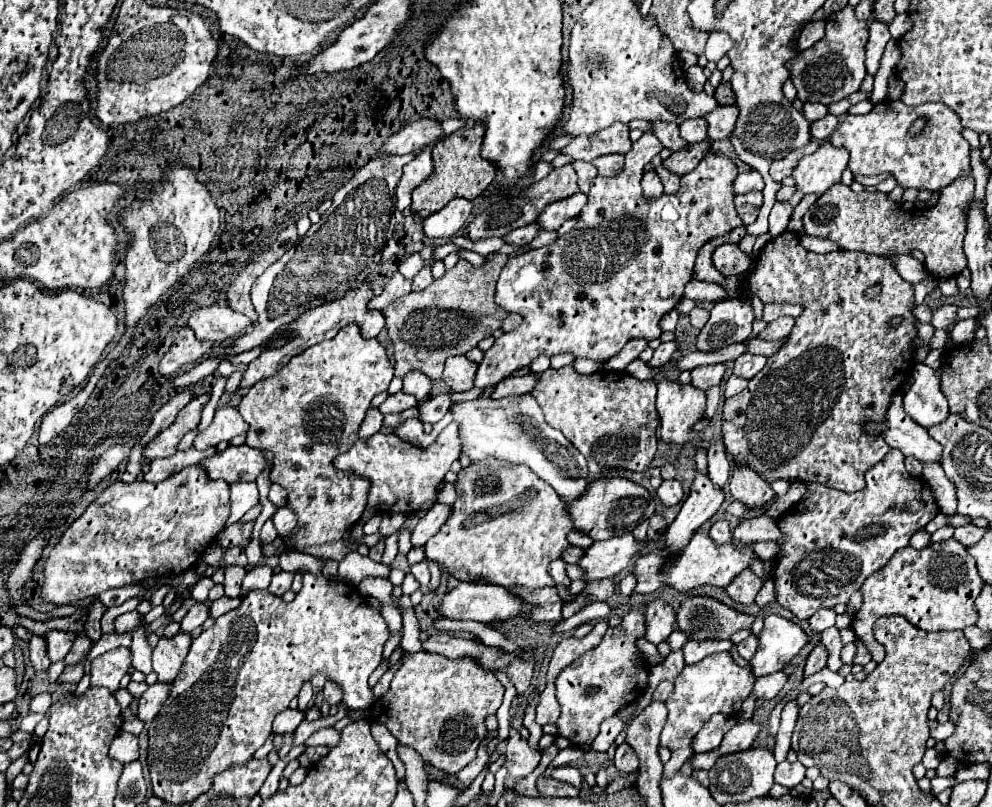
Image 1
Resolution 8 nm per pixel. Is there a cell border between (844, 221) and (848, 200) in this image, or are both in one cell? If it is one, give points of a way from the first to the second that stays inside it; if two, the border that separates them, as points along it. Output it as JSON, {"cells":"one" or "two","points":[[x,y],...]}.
{"cells":"one","points":[[843,211]]}

